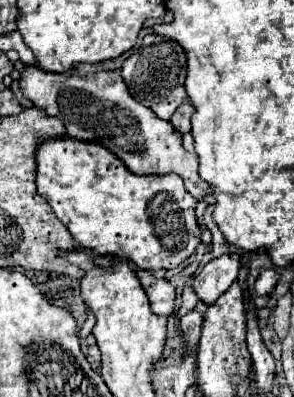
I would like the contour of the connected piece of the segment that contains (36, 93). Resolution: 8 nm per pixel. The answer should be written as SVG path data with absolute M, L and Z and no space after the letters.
M111 62L77 64L69 74L25 66L19 78L19 88L37 108L43 108L49 116L59 118L69 136L75 136L77 140L101 142L117 154L133 174L175 172L183 178L187 192L197 200L211 194L209 184L205 184L197 172L197 154L191 154L181 146L181 134L171 126L171 122L157 118L157 114L149 112L149 108L131 98L125 82L121 80L121 70Z

